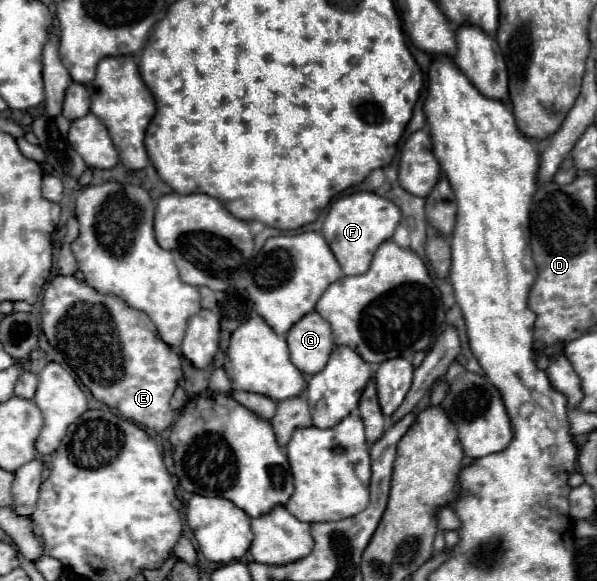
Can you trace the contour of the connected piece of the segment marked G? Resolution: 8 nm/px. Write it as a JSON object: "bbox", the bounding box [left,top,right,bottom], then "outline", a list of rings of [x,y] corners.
{"bbox":[288,312,334,376],"outline":[[[310,312],[300,318],[288,332],[288,350],[292,364],[312,376],[326,366],[330,352],[334,350],[332,330],[318,312]]]}

